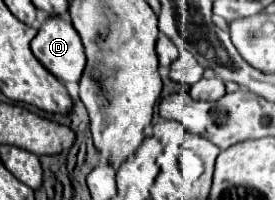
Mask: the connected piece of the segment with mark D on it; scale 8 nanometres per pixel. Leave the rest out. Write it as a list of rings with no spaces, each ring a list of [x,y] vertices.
[[[49,16],[31,42],[37,60],[63,84],[79,82],[83,74],[83,44],[73,24],[61,16]]]

